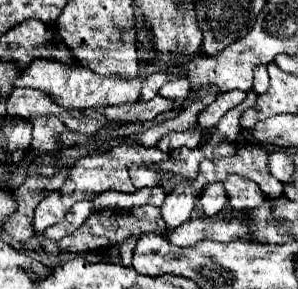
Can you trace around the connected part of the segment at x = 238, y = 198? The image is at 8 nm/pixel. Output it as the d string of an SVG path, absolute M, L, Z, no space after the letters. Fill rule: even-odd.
M238 174L228 176L224 180L224 188L226 188L226 194L230 196L232 208L256 208L264 200L262 190L252 180L246 180Z

